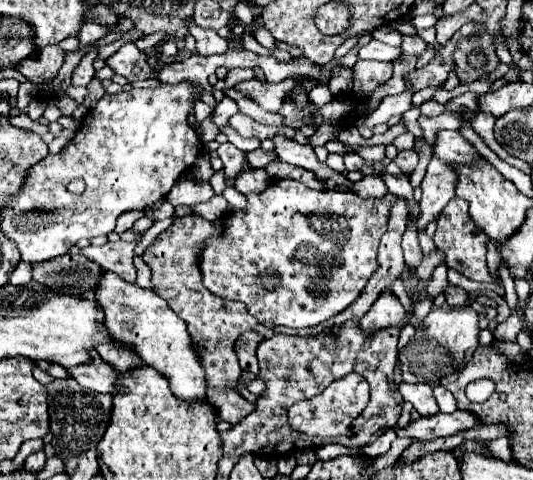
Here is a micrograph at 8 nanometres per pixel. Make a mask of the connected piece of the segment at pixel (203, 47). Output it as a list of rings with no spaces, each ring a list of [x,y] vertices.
[[[189,18],[187,22],[187,28],[189,28],[189,34],[195,38],[197,42],[197,54],[201,56],[211,56],[211,54],[223,54],[227,52],[229,48],[229,42],[223,40],[221,36],[217,36],[215,30],[205,30],[205,28],[199,28],[193,18]]]

